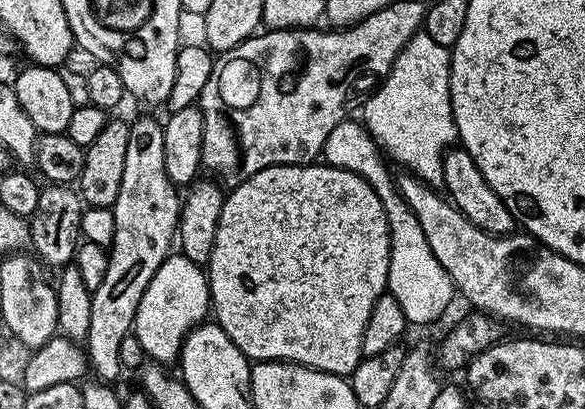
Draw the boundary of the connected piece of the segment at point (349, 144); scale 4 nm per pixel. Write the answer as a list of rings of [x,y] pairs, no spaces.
[[[352,119],[338,123],[335,131],[327,135],[327,143],[323,150],[324,160],[328,164],[358,173],[372,187],[375,195],[379,195],[389,224],[388,296],[397,300],[399,307],[403,307],[403,315],[410,326],[429,325],[452,303],[453,297],[455,298],[455,286],[447,271],[443,271],[439,259],[435,259],[431,247],[427,247],[427,235],[423,235],[419,219],[403,199],[398,182],[395,177],[393,181],[388,167],[381,162],[380,156],[382,157],[382,154],[369,130],[360,120]]]

